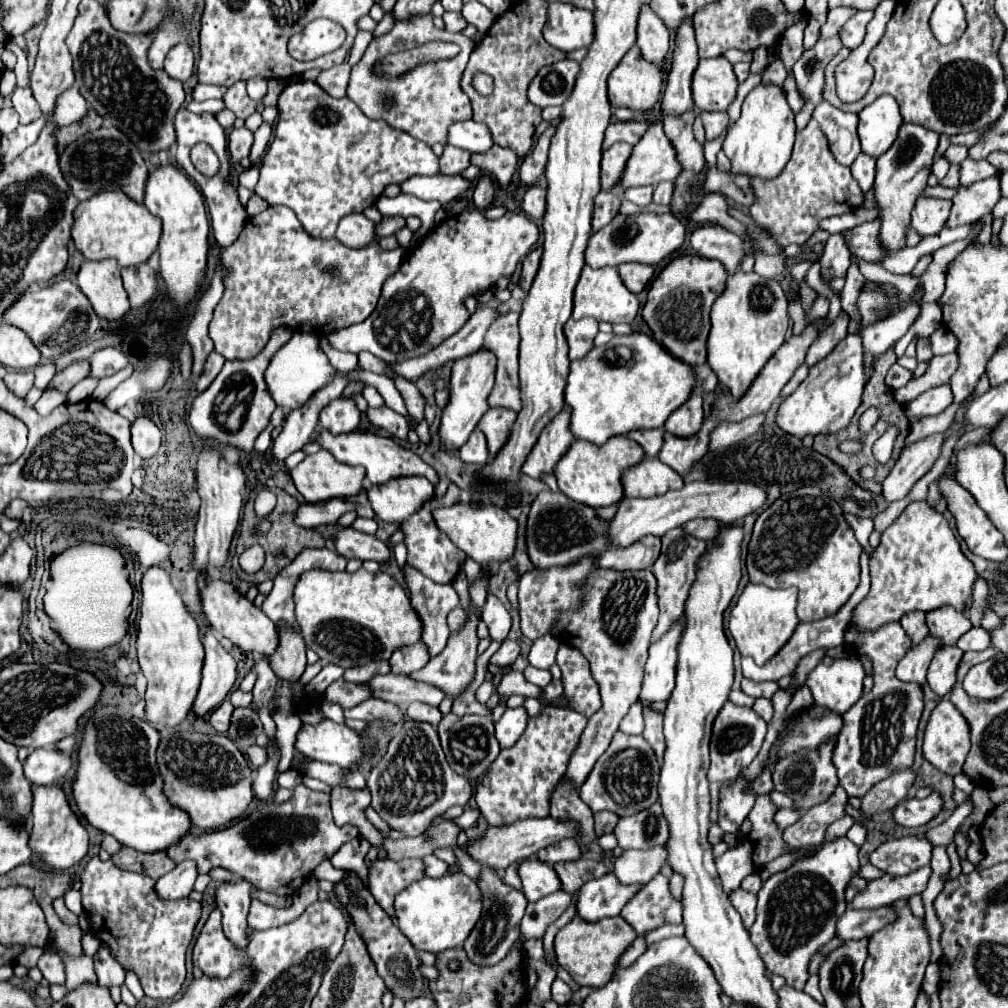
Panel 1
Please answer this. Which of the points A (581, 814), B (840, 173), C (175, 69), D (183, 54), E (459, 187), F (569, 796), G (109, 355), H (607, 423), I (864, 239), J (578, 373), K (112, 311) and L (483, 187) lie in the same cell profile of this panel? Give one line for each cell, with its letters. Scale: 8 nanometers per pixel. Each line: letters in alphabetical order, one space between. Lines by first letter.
A F
B
C D
E
G
H J
I
K
L

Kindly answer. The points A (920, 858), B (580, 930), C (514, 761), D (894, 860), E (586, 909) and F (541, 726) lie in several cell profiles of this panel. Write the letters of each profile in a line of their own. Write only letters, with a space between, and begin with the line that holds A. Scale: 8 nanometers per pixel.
A D
B
C F
E

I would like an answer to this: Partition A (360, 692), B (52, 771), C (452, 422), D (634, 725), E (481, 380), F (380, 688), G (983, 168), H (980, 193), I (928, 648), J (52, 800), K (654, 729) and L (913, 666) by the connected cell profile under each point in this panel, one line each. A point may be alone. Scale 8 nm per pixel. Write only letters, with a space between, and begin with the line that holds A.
A
B
C E
D
F
G
H
I L
J
K

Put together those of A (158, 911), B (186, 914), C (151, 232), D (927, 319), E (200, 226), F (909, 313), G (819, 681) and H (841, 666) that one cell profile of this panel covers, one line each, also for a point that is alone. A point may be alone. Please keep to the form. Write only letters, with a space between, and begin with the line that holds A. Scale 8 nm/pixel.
A B
C
D
E
F
G H

